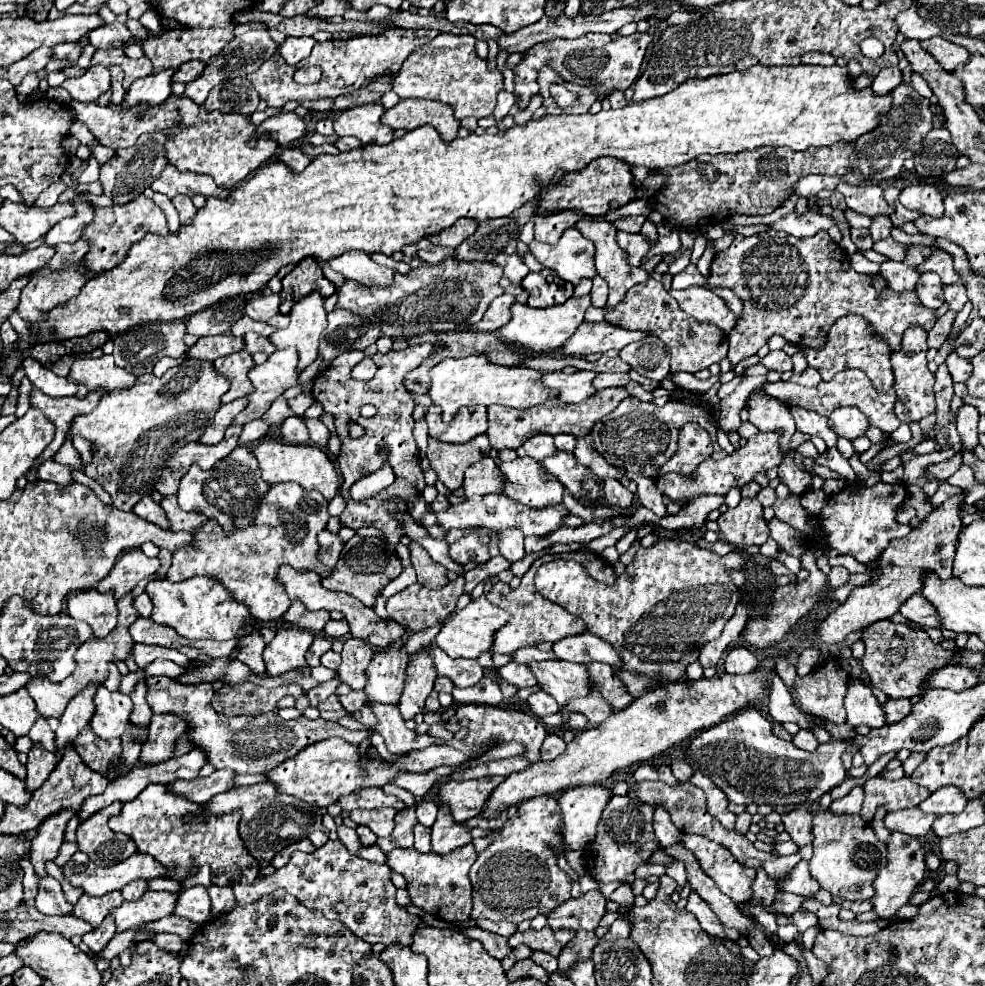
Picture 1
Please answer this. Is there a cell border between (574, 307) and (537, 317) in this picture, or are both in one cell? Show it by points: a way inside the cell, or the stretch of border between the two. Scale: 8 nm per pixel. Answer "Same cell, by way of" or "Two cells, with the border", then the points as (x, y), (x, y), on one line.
Same cell, by way of (555, 314)

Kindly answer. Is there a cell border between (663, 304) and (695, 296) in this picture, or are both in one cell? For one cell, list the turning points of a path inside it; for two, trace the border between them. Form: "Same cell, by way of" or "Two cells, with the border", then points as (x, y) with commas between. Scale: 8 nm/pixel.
Two cells, with the border (662, 282), (663, 286), (669, 291), (669, 294), (679, 303), (683, 312), (693, 316), (699, 322), (715, 325), (726, 335)

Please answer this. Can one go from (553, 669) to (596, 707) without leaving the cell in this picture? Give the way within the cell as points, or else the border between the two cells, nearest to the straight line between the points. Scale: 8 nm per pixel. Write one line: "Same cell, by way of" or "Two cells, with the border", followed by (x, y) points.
Two cells, with the border (561, 708), (563, 706), (566, 706), (573, 698), (587, 697), (591, 690)

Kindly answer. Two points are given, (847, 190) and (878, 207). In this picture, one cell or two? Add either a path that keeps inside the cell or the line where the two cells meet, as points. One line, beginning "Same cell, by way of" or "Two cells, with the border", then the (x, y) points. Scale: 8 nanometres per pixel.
Same cell, by way of (859, 196)

